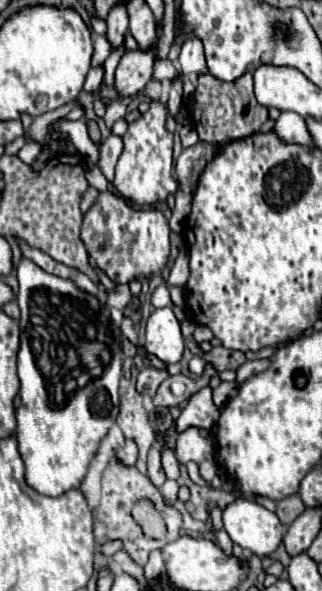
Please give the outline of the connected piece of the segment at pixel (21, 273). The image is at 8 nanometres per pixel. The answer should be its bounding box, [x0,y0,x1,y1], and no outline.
[16,258,120,498]

